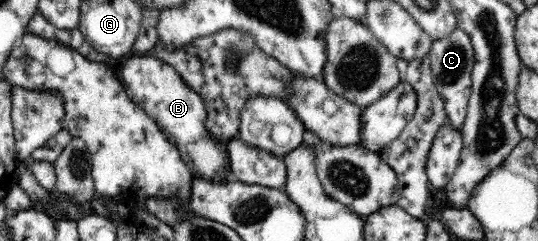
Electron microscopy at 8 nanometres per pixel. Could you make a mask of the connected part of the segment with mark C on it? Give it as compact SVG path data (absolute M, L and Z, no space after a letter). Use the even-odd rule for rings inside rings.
M457 26L450 36L433 41L429 58L434 86L438 89L438 94L443 98L447 120L454 129L460 131L461 135L471 94L471 75L474 65L474 49L472 49L468 33L464 33Z

